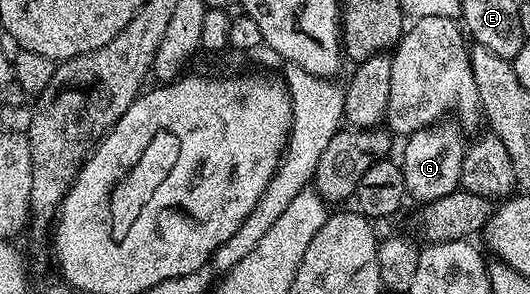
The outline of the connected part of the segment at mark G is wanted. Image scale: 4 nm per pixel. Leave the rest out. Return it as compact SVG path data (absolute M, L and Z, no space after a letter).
M442 119L404 138L405 150L399 156L399 164L403 171L405 192L417 203L443 199L443 195L451 195L459 188L467 140L456 127L452 120Z

